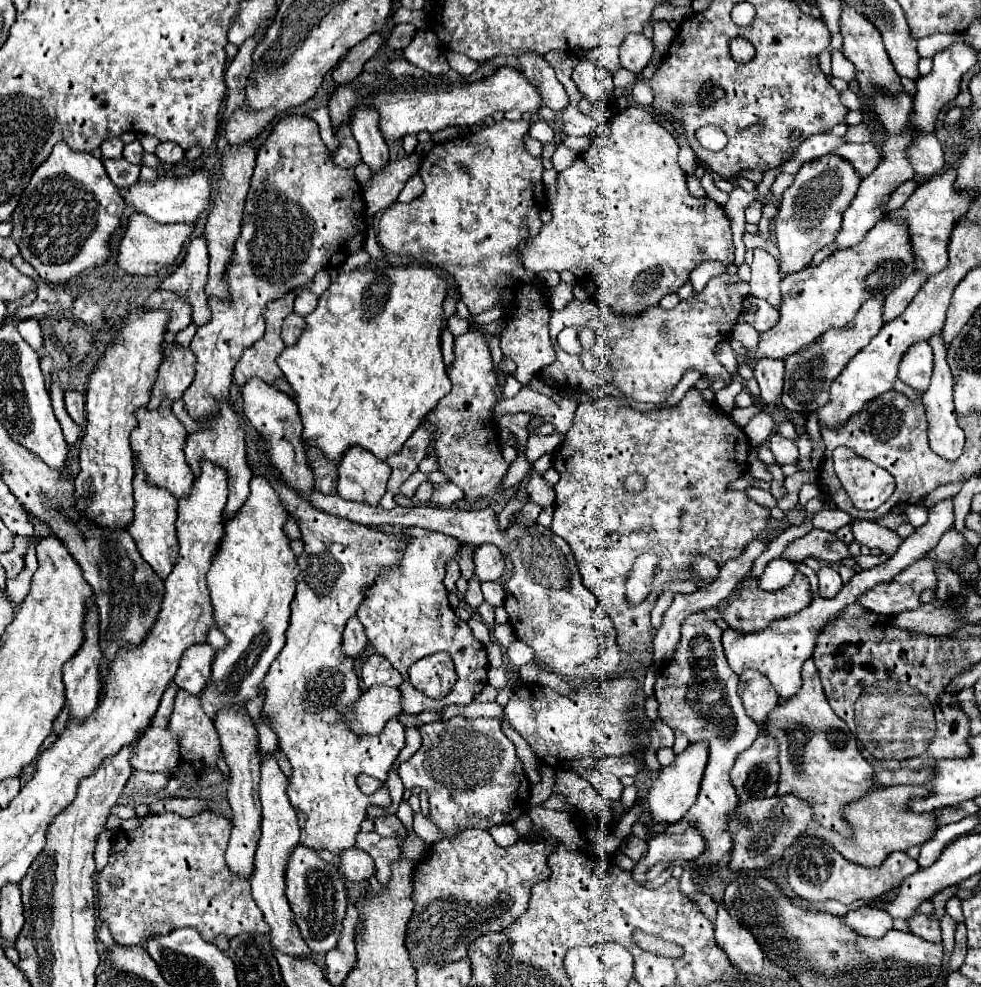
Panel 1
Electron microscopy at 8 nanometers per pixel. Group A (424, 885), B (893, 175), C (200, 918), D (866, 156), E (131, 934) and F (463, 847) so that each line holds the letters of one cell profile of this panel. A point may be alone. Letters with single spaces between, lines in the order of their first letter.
A F
B
C E
D

